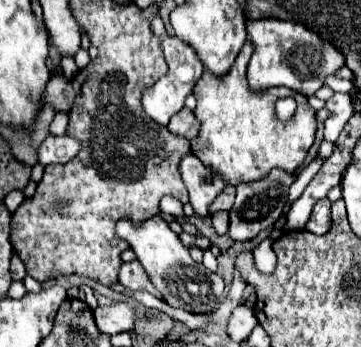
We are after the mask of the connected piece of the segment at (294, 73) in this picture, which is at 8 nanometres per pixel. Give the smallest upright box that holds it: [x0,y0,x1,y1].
[247,20,345,96]

